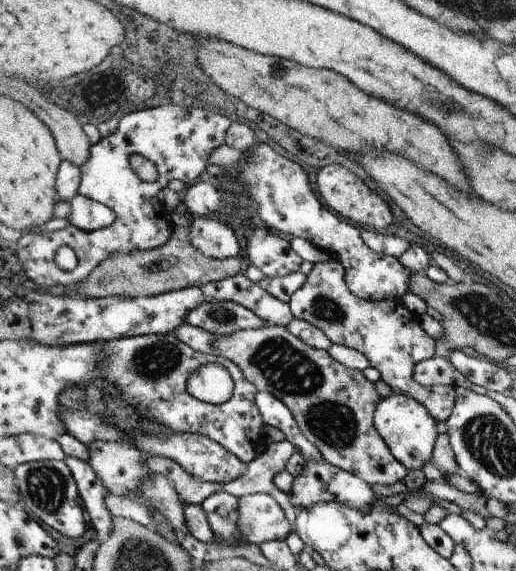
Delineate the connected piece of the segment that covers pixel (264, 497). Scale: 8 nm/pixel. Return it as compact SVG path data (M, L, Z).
M255 493L237 498L238 535L249 543L285 541L293 531L293 525L286 519L285 511L275 497L268 493Z

